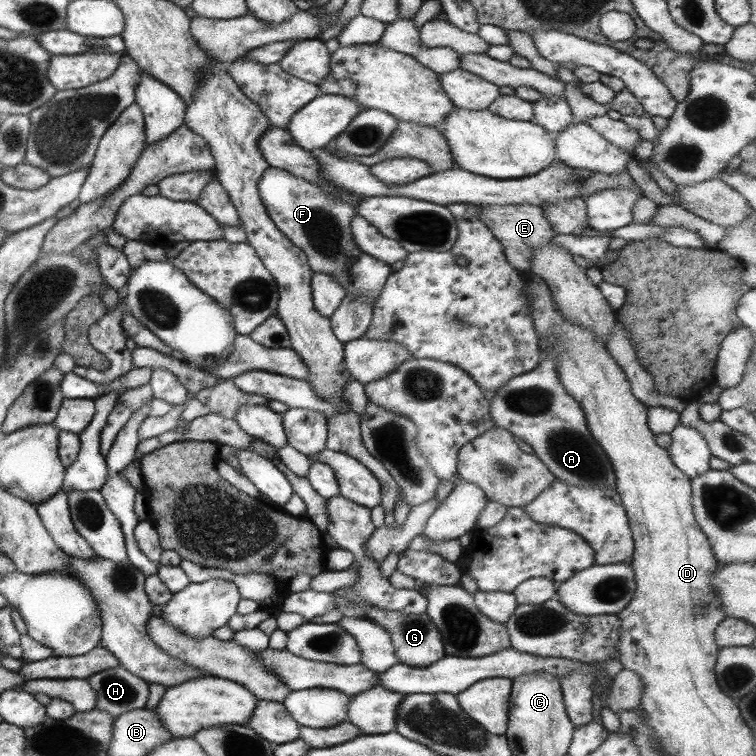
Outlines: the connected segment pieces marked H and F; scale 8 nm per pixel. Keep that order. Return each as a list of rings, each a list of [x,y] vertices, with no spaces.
[[[111,668],[97,672],[86,679],[88,686],[95,694],[94,710],[105,712],[115,719],[117,716],[131,710],[143,709],[149,696],[148,683],[123,668]]]
[[[268,167],[263,172],[263,175],[260,176],[258,196],[274,226],[289,242],[292,242],[301,252],[305,253],[312,272],[331,274],[339,282],[341,288],[345,290],[345,295],[357,296],[359,299],[364,299],[367,303],[375,303],[377,301],[384,288],[385,280],[387,280],[392,270],[388,264],[363,254],[355,245],[350,230],[351,220],[356,216],[356,211],[353,210],[353,207],[322,192],[317,186],[301,178],[288,174],[279,168],[272,167]]]

